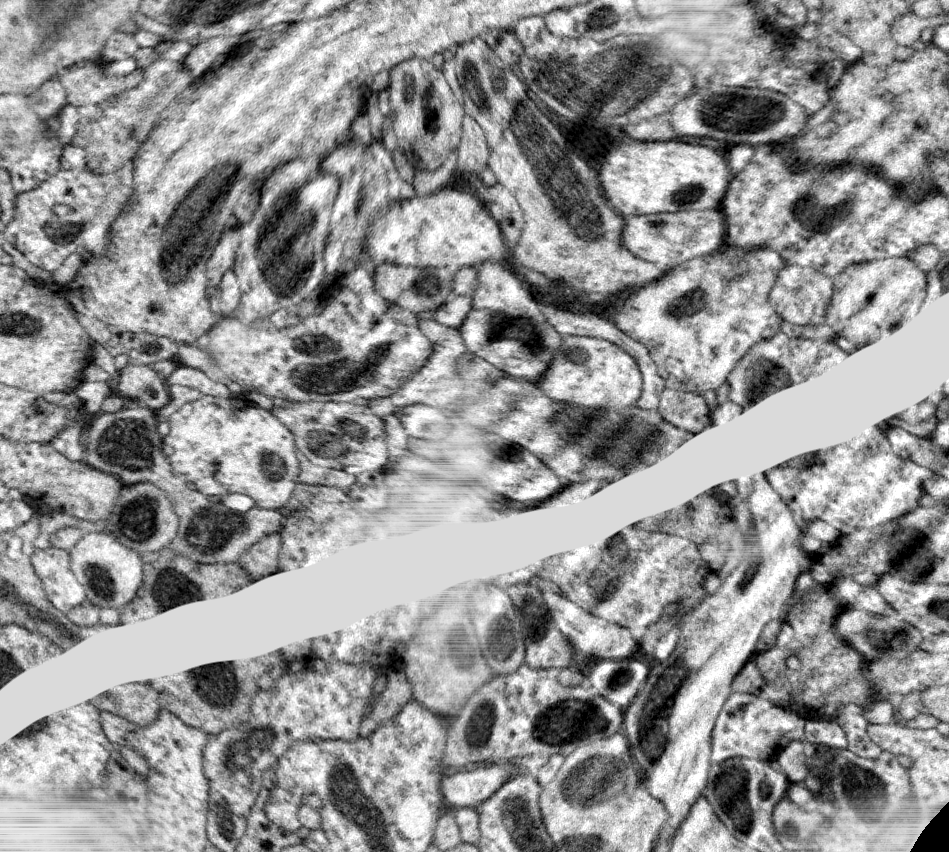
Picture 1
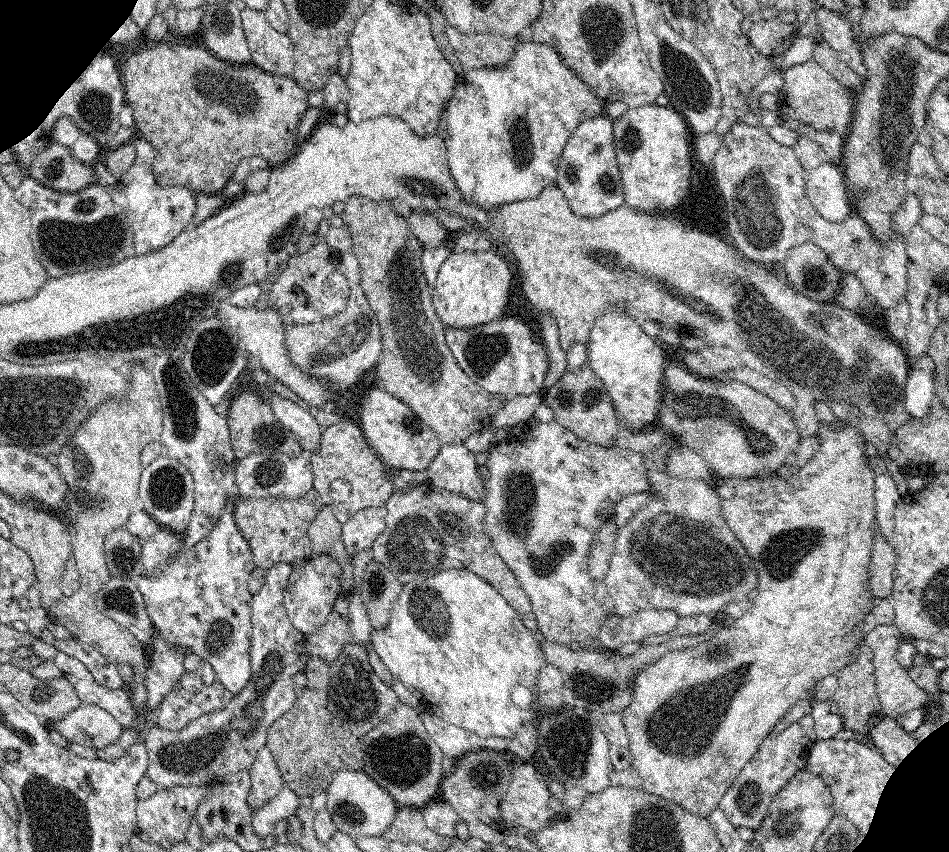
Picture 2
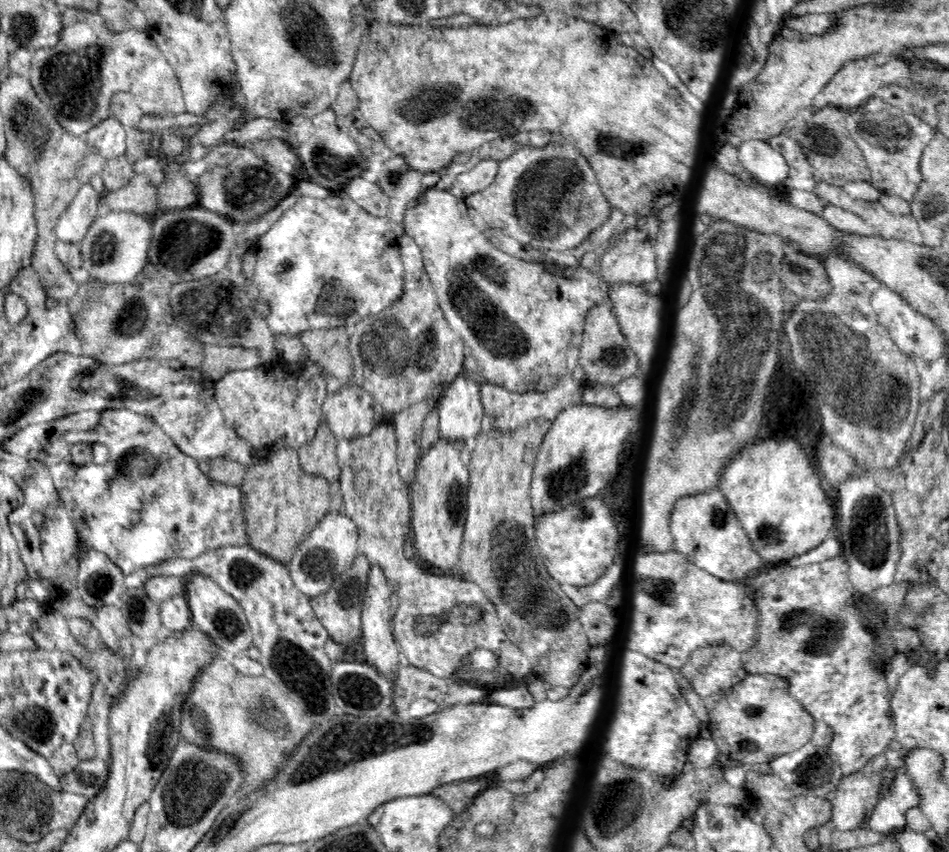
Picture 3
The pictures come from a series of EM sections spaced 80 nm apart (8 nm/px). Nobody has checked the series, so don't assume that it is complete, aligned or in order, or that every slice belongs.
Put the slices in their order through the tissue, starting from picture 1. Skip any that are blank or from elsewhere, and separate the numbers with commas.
1, 3, 2

